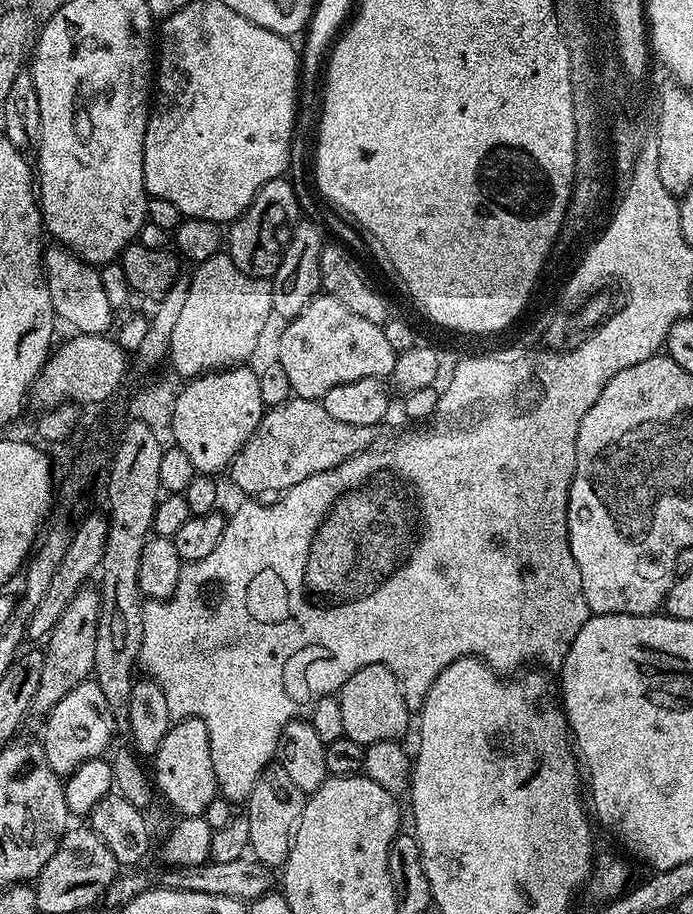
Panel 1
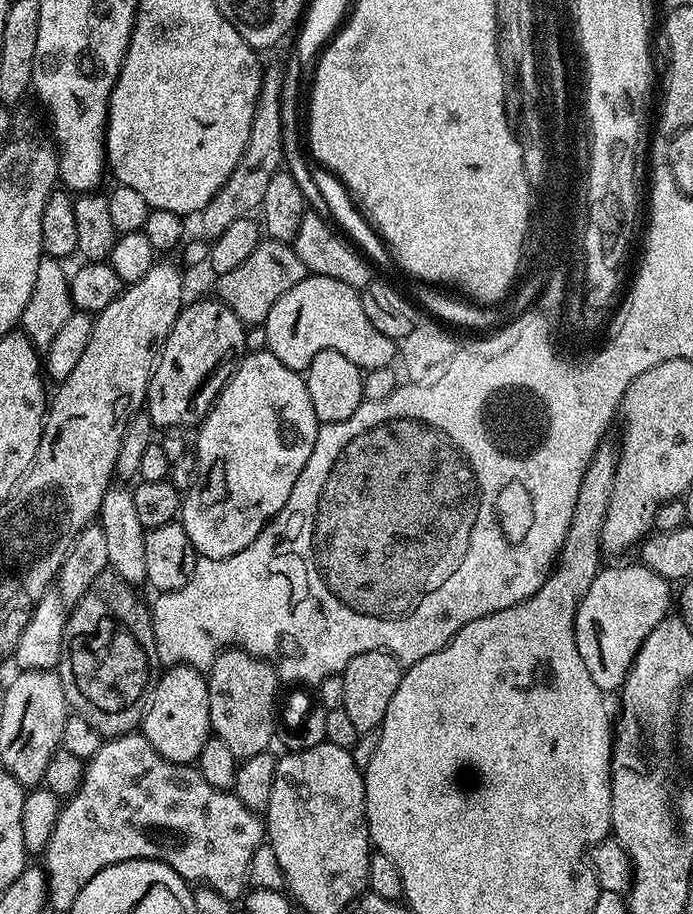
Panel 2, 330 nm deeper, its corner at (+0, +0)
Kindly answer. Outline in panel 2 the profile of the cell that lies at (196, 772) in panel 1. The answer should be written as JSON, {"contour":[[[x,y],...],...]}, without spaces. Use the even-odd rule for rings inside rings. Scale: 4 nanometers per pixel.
{"contour":[[[174,664],[163,671],[147,697],[142,735],[162,758],[175,764],[192,764],[202,754],[202,746],[206,746],[212,730],[208,682],[201,669],[191,668],[189,664]]]}

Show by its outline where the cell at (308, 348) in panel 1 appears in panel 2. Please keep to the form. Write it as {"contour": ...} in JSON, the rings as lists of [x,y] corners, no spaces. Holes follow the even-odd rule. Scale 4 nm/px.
{"contour":[[[308,275],[294,290],[274,302],[262,326],[268,339],[267,351],[272,352],[282,366],[290,366],[290,370],[299,373],[308,369],[314,354],[322,350],[338,350],[338,354],[350,358],[361,370],[389,367],[398,356],[397,341],[386,338],[386,334],[366,318],[360,292],[346,286],[346,282],[338,282],[338,278]]]}

